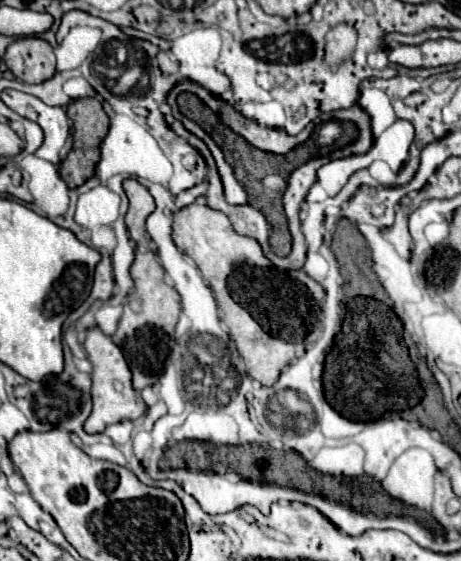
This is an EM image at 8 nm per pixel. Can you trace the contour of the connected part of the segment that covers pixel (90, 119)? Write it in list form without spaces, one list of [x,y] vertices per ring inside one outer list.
[[[84,97],[84,99],[78,99],[68,105],[68,117],[74,123],[72,125],[72,149],[60,163],[58,171],[60,171],[60,177],[68,183],[68,187],[74,189],[94,175],[94,167],[100,159],[100,143],[108,133],[108,115],[104,113],[100,101],[96,101],[92,97]]]

